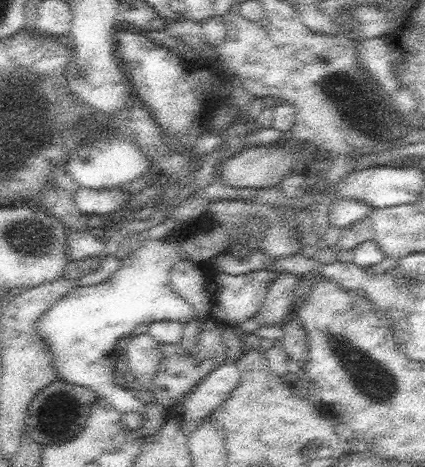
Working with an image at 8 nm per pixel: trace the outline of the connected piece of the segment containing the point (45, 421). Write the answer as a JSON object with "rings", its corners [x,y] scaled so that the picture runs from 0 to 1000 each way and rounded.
{"rings":[[[129,814],[99,833],[71,863],[61,897],[71,936],[99,953],[132,953],[174,940],[198,921],[226,854],[228,844],[202,829]]]}

